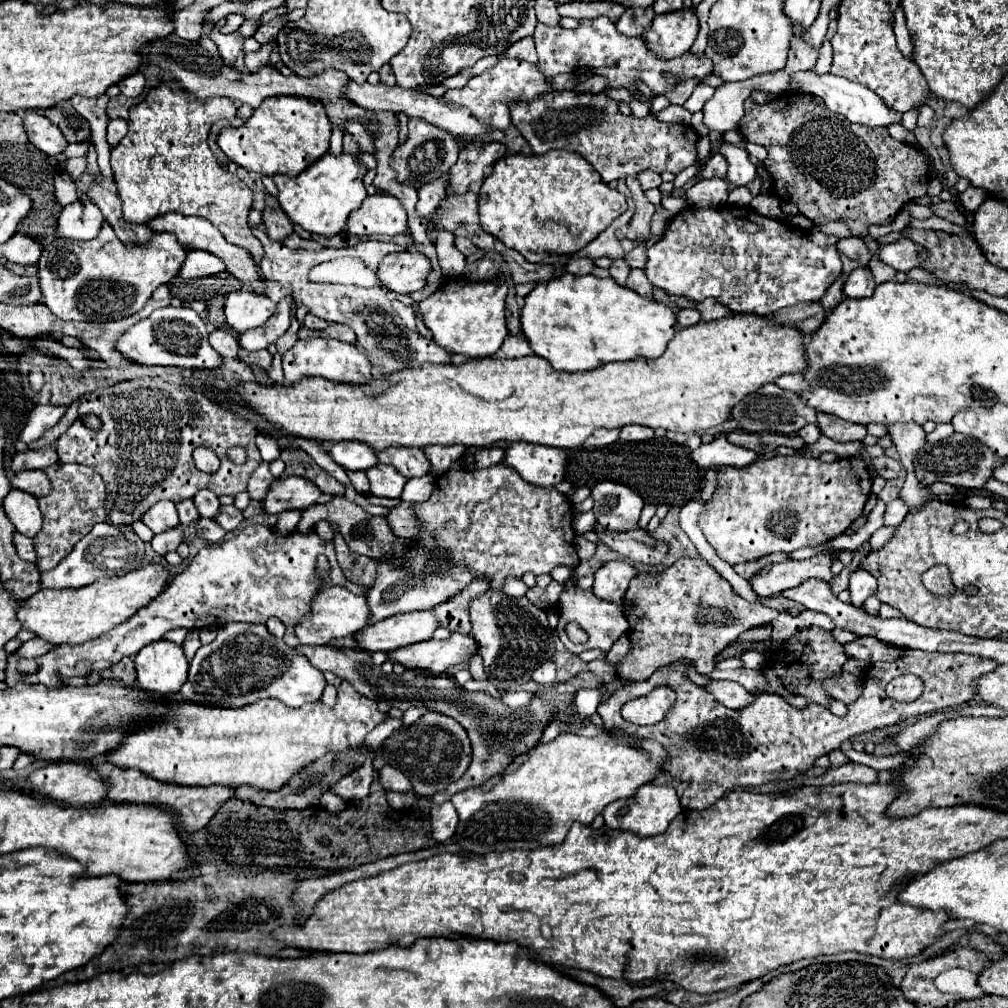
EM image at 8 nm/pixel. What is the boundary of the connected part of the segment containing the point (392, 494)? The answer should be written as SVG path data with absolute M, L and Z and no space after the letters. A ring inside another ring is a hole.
M384 463L370 467L366 475L370 481L370 493L376 497L388 497L388 499L398 499L408 481L394 467L388 467Z

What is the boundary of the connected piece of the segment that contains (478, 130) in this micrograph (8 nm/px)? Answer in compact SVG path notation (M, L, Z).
M348 81L346 85L346 99L362 109L368 109L368 111L392 111L392 113L406 113L408 117L418 117L418 119L424 119L428 123L432 123L434 127L438 129L444 129L444 131L450 131L452 135L460 135L462 139L476 139L478 135L484 135L486 133L486 127L484 123L480 123L466 107L460 107L460 105L452 105L452 103L446 103L442 97L434 97L434 95L428 95L424 91L418 91L418 89L402 89L402 87L390 87L390 85L384 85L384 83L376 83L376 85L370 85L370 83L354 83L354 81Z

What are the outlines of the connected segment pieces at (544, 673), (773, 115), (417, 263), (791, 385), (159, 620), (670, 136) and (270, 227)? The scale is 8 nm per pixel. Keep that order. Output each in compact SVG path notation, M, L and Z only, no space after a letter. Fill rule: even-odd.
M552 661L542 663L542 665L534 671L532 679L534 679L536 683L540 683L540 685L552 685L552 683L556 681L556 665L554 665Z
M788 91L764 105L746 99L738 133L750 143L766 147L768 157L764 159L764 167L772 177L770 193L782 201L796 203L804 217L818 225L846 221L854 235L868 235L868 225L892 223L906 203L926 195L930 163L920 149L892 139L886 127L870 129L866 125L848 123L842 115L828 111L828 107L824 107L824 103L812 95Z
M400 251L386 255L378 265L378 279L382 287L410 295L426 285L426 277L430 273L430 261L422 253Z
M796 373L796 375L782 375L778 381L776 381L782 389L790 389L790 391L808 391L808 381L802 377L802 373Z
M250 525L230 539L200 549L190 565L172 579L172 583L150 603L150 607L140 609L128 623L114 627L106 635L82 645L58 645L54 651L34 659L26 659L16 653L10 655L6 685L14 687L18 683L40 683L46 687L60 687L62 677L84 677L90 671L108 669L122 657L134 657L148 643L160 641L166 631L176 627L220 629L232 621L266 623L270 617L278 617L286 625L296 625L308 613L316 589L328 583L346 585L346 589L356 595L364 595L368 591L364 585L350 583L344 577L336 563L334 543L320 539L316 531L292 531L290 535L278 535L272 527ZM318 555L328 557L330 575L326 579L316 573Z
M546 91L534 99L512 101L512 125L532 145L534 153L548 153L552 149L566 149L580 153L602 177L604 183L638 175L644 169L664 173L680 173L696 159L698 135L684 123L662 123L654 117L636 119L624 117L618 103L606 93L578 95L572 91Z
M266 195L266 207L262 211L262 221L266 225L266 233L270 239L282 241L284 237L288 237L290 233L294 233L292 229L292 221L288 219L288 215L282 211L280 203L276 197Z

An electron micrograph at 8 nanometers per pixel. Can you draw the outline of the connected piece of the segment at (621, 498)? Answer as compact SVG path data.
M600 481L592 489L594 515L602 527L612 531L636 529L644 501L630 487L614 481Z

